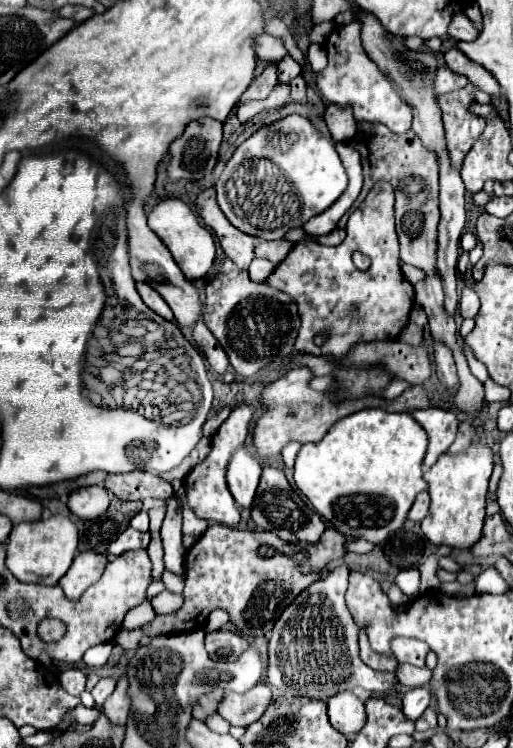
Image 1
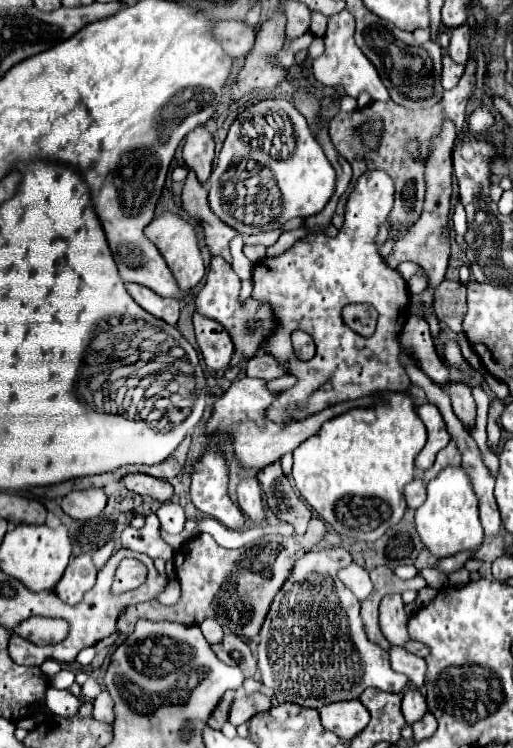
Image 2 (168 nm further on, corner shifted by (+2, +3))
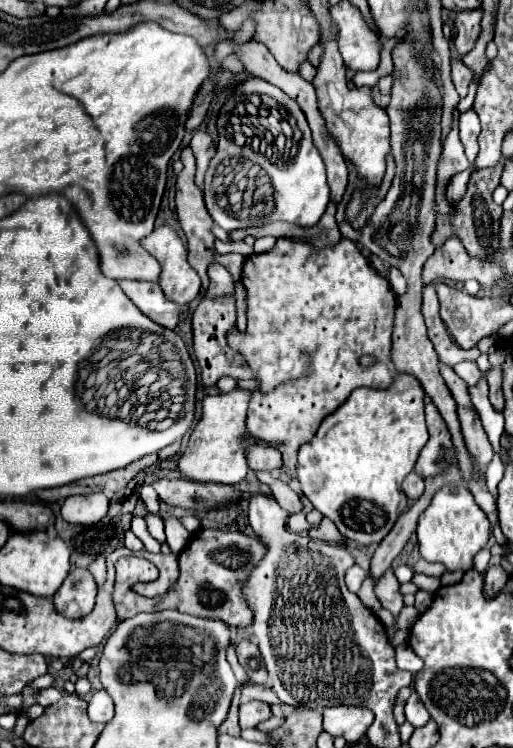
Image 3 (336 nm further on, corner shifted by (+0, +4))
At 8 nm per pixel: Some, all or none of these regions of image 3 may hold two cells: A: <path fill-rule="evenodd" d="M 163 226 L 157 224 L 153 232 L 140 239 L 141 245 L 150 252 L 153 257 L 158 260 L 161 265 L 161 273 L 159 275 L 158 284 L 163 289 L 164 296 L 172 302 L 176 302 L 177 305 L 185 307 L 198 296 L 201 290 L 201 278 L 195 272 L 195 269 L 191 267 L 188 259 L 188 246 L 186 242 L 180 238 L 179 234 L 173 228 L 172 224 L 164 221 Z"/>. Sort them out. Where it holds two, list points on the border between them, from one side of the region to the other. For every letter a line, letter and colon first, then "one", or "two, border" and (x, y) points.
A: one

